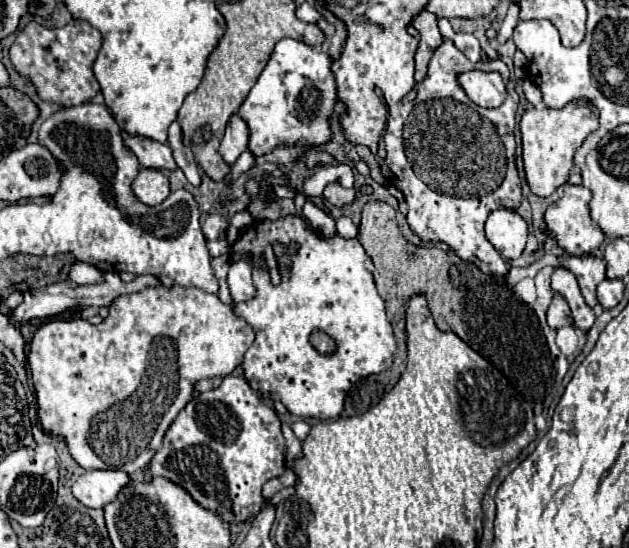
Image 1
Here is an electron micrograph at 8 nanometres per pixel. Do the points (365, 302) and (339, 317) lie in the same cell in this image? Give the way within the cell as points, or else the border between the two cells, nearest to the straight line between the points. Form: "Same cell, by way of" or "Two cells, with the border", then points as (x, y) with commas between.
Same cell, by way of (354, 313)

